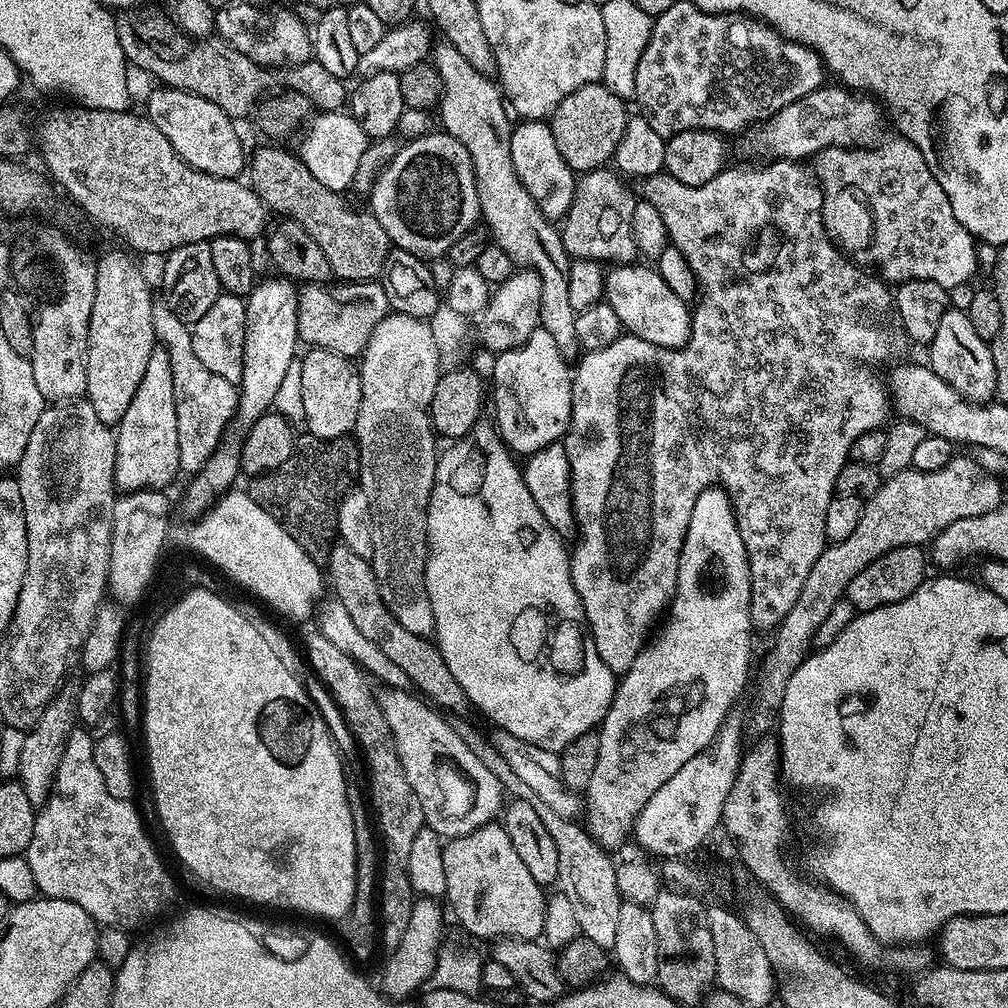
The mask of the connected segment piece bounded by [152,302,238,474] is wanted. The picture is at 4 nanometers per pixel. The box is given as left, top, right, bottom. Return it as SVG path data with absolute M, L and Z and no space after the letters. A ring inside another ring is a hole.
M163 302L153 303L152 318L154 334L157 341L170 354L170 374L174 378L174 394L176 395L176 413L178 414L178 454L181 469L188 474L199 471L214 454L214 450L225 439L224 427L233 423L236 415L238 399L237 385L226 382L214 370L206 370L202 362L198 362L198 354L194 354L192 329L168 309Z

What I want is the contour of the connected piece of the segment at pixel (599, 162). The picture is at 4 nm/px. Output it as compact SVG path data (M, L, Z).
M587 84L574 94L566 94L562 102L553 108L550 125L554 142L558 142L558 154L572 167L573 172L583 174L595 168L605 167L615 157L622 130L630 115L625 97L614 94L605 84Z

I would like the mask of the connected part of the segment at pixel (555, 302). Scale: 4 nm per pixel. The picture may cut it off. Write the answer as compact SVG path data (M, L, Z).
M440 42L434 48L434 67L440 76L440 81L444 87L444 93L440 96L438 113L443 131L449 132L470 154L470 162L474 166L474 178L476 179L476 189L478 190L478 202L480 203L480 215L486 225L491 239L506 254L510 254L513 265L530 266L531 271L538 274L542 282L542 296L540 298L540 322L539 327L545 328L554 337L554 342L558 342L558 350L565 358L572 358L577 355L578 345L574 334L574 318L576 311L574 306L570 306L570 288L568 286L568 266L570 257L564 248L564 243L560 237L557 225L553 221L544 217L538 210L534 198L522 186L518 174L514 170L514 158L510 158L510 138L514 127L513 121L508 121L510 117L509 109L506 107L505 97L498 87L497 81L491 76L484 76L458 50L447 42Z

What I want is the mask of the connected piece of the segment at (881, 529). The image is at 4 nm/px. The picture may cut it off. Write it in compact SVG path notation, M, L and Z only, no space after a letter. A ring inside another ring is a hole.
M953 455L938 470L919 472L917 468L905 468L903 472L887 477L879 490L864 500L864 509L850 534L842 542L829 543L824 553L814 562L798 602L790 606L790 614L774 630L772 645L764 656L760 677L756 680L756 709L752 712L752 728L756 734L769 731L768 723L777 719L782 698L786 694L786 682L798 670L810 652L810 641L818 626L830 614L834 602L845 599L848 583L882 554L907 544L927 545L950 522L962 518L974 518L978 514L993 512L1001 507L1001 481L990 475L971 455Z

